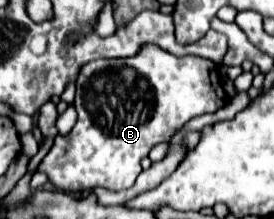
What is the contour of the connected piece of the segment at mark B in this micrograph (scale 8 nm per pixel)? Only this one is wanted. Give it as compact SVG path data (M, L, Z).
M145 44L143 50L131 58L89 62L81 68L77 78L77 94L73 102L77 110L77 122L67 136L55 138L49 154L43 158L37 170L47 174L49 184L63 192L81 192L95 186L107 190L127 190L135 184L141 172L141 158L145 158L155 144L167 142L187 120L215 112L223 104L227 104L227 94L223 90L221 74L217 64L207 58L177 58L155 44Z

